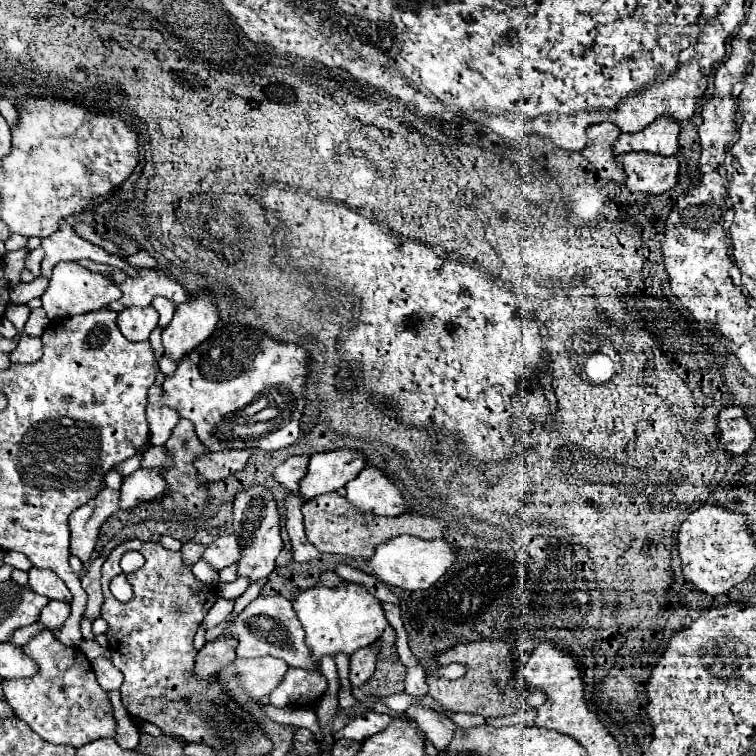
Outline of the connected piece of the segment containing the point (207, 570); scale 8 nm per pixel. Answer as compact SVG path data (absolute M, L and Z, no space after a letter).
M200 558L199 561L192 566L191 570L198 580L207 585L214 585L214 587L216 587L220 583L218 572L203 558Z

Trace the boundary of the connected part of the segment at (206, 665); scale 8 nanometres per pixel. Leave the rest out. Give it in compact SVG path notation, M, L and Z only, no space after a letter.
M218 637L216 641L208 641L198 651L196 675L198 677L216 675L234 659L236 659L236 641L232 641L232 637Z

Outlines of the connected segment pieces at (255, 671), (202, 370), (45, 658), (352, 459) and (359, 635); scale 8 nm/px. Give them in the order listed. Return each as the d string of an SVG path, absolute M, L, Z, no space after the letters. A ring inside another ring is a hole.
M276 657L236 659L234 665L240 675L240 683L252 699L266 697L276 685L280 685L284 673L288 671L286 661L280 661Z
M226 325L216 329L212 337L208 337L208 341L192 349L192 353L188 353L188 357L184 357L184 361L178 363L178 369L166 377L166 381L162 383L166 391L164 405L176 409L180 417L190 419L196 425L200 441L210 451L250 447L262 451L278 451L292 445L298 439L310 363L310 353L296 343L272 339L266 331L260 329L244 325Z
M42 631L24 649L38 663L38 667L40 667L38 675L34 675L30 679L6 679L2 685L6 703L14 709L18 719L28 723L30 729L34 733L38 733L42 739L46 739L48 743L80 747L80 745L86 745L88 741L96 741L102 737L114 737L116 721L112 717L108 691L104 691L98 685L90 661L78 647L66 647L52 637L52 631Z
M336 449L326 453L316 453L310 459L308 473L300 481L300 495L304 499L314 499L322 493L336 491L348 481L356 479L366 467L366 455L356 449Z
M342 581L334 589L318 585L300 593L292 605L300 623L304 625L306 645L312 649L316 661L320 661L328 653L352 655L356 649L368 647L376 639L380 639L382 631L388 627L382 603L374 595L370 595L364 585L358 583Z

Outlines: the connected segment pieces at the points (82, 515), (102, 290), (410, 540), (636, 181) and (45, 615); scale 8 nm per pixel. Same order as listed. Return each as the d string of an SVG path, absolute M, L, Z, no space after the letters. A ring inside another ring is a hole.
M104 487L92 501L84 503L80 509L76 509L70 517L70 553L80 557L82 563L88 563L90 561L90 555L94 551L94 545L96 545L96 539L98 539L98 531L102 527L102 523L120 509L120 491L114 491L114 489L108 489Z
M68 261L68 263L58 263L54 267L50 285L48 285L46 293L42 295L42 303L44 303L42 307L48 315L48 319L58 321L58 319L66 319L72 315L102 309L104 305L110 305L112 301L118 301L118 299L120 299L120 289L110 279L106 279L100 273L92 273L78 263Z
M402 535L388 543L378 545L374 557L366 559L366 569L374 577L384 581L386 585L394 585L394 587L402 587L402 589L410 589L410 591L430 589L456 561L456 557L458 557L456 553L458 553L456 545L448 543L444 539L426 541L426 539L416 539L412 535Z
M626 153L618 157L624 163L624 171L628 175L626 179L626 187L636 193L664 193L668 189L672 189L678 183L678 169L680 163L676 157L660 157L656 153Z
M50 600L49 603L43 608L40 614L40 621L48 627L48 629L58 629L60 623L64 623L70 615L70 605L62 603L58 600Z

